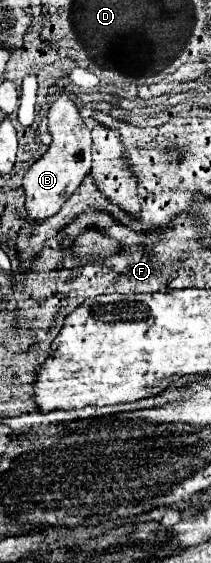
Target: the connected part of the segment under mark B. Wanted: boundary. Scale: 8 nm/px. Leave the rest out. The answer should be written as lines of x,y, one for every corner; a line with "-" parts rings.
62,94
48,112
48,130
52,134
52,144
48,152
36,160
24,174
24,192
26,192
26,212
32,222
44,222
56,214
64,200
76,192
76,188
82,184
84,176
90,172
92,156
90,156
90,130
80,118
78,108
72,100
68,100
68,94

